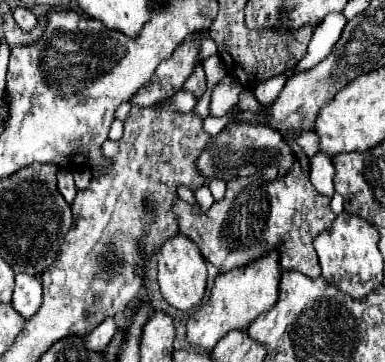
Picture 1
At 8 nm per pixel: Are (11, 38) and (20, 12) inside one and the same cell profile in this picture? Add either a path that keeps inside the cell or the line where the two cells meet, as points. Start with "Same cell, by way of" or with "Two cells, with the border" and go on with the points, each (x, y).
Two cells, with the border (13, 14), (16, 24), (26, 32), (31, 32), (36, 27), (36, 24), (38, 24), (37, 18)

